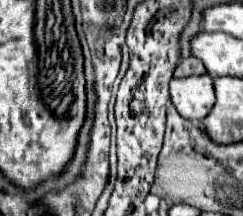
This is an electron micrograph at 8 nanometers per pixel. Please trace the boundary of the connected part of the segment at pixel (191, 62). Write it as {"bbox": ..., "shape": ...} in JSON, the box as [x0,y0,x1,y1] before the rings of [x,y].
{"bbox":[174,56,206,78],"shape":[[[188,56],[188,58],[184,58],[184,60],[178,64],[176,72],[174,72],[176,78],[194,76],[194,74],[206,74],[206,68],[204,68],[202,60],[198,60],[196,56]]]}

